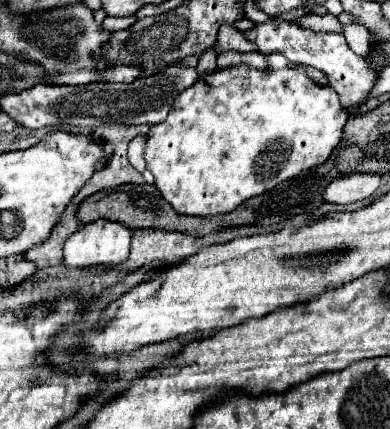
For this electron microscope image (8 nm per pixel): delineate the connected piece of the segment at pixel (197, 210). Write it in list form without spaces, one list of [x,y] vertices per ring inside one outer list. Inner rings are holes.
[[[237,64],[201,76],[175,98],[169,116],[147,132],[145,164],[155,176],[157,190],[177,212],[197,216],[225,214],[247,198],[273,190],[277,184],[327,162],[341,142],[347,118],[349,114],[341,108],[337,92],[331,86],[315,84],[303,70],[255,70],[247,64]],[[279,144],[285,146],[283,152],[271,152]]]

